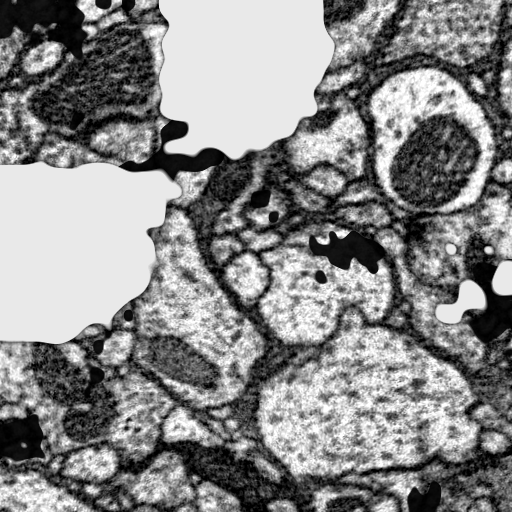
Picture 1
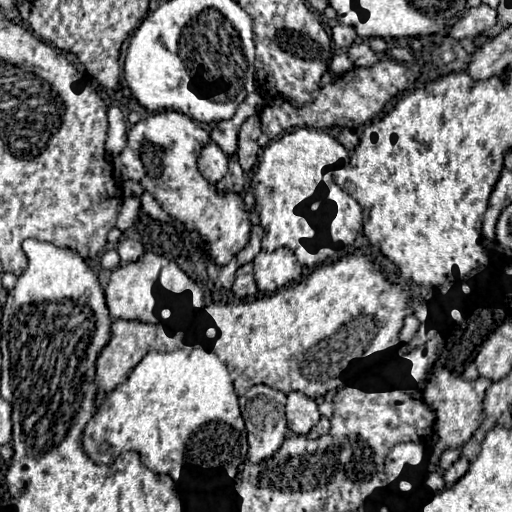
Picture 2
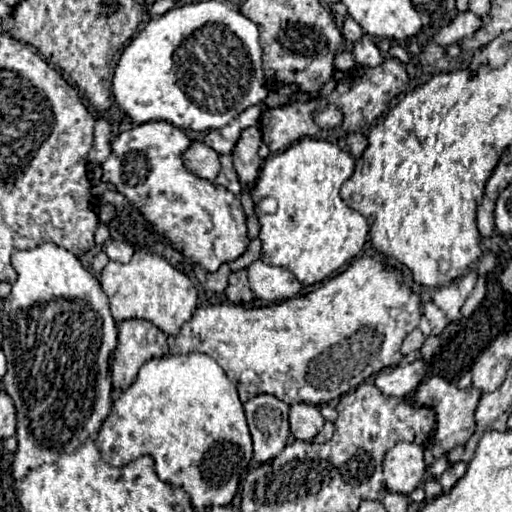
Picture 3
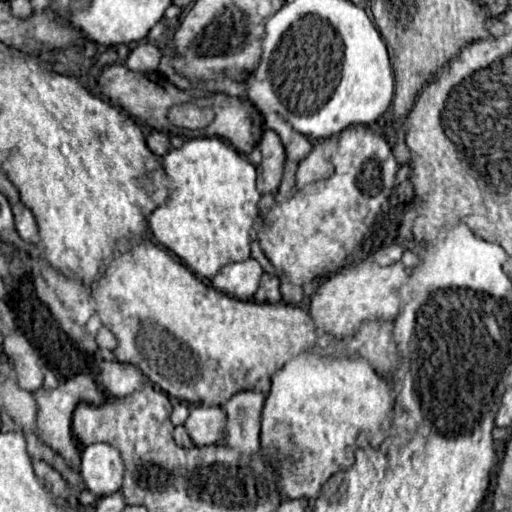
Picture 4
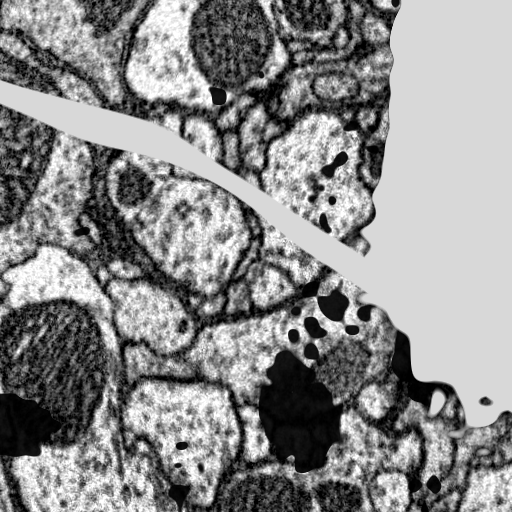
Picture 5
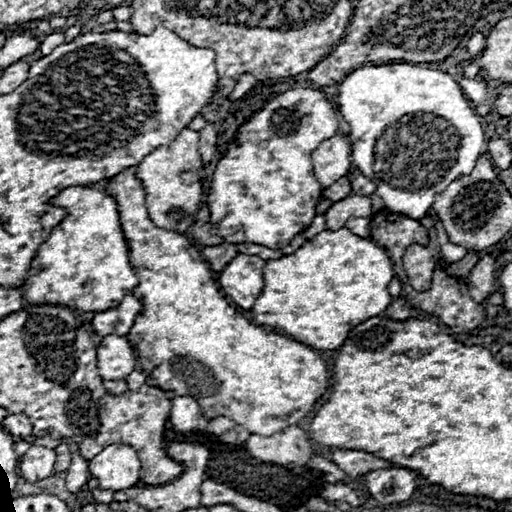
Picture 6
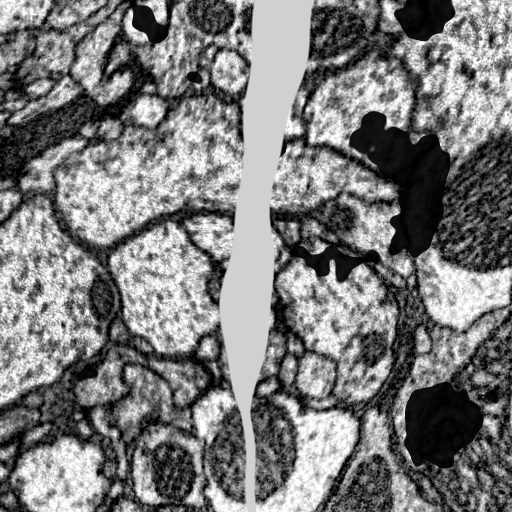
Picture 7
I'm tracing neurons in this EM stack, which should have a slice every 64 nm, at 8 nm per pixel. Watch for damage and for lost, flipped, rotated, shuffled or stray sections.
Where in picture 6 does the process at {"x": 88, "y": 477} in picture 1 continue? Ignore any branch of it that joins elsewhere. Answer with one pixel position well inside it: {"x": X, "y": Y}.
{"x": 116, "y": 467}

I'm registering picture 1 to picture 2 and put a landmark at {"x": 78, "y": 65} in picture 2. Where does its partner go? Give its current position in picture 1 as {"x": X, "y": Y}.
{"x": 393, "y": 21}

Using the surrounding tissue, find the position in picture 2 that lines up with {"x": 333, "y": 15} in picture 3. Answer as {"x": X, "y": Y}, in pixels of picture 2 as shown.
{"x": 320, "y": 21}

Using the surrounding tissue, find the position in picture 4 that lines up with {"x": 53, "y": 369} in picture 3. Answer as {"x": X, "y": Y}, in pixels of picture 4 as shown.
{"x": 466, "y": 359}

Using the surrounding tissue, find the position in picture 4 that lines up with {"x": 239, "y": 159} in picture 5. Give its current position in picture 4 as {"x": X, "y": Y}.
{"x": 279, "y": 180}

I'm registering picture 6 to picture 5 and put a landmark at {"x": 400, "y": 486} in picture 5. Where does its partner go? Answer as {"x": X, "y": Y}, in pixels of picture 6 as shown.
{"x": 126, "y": 476}

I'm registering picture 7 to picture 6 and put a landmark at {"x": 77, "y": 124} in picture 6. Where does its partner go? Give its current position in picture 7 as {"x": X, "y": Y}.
{"x": 477, "y": 190}

